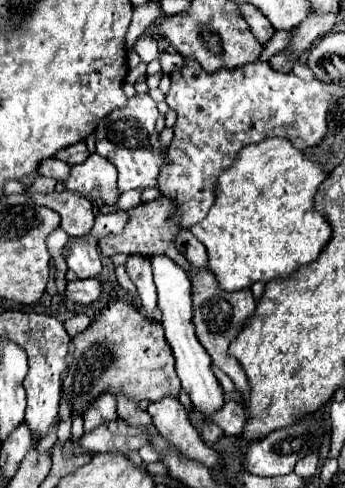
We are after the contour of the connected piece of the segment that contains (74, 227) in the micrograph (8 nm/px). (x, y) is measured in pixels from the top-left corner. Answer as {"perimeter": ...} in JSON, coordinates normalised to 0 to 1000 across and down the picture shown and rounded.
{"perimeter":[[[84,379],[72,383],[72,400],[84,400],[107,420],[142,424],[177,441],[177,465],[212,482],[235,486],[270,469],[275,441],[270,416],[235,400],[206,400],[206,391],[177,395],[101,395]]]}

